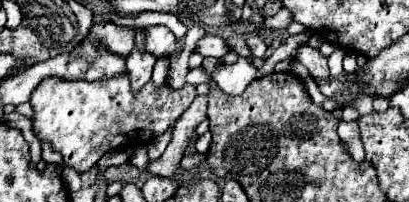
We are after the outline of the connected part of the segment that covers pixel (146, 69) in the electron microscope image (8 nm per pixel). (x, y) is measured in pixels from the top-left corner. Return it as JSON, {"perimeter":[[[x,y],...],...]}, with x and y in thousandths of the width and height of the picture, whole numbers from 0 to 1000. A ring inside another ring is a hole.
{"perimeter":[[[340,153],[330,173],[330,233],[311,272],[311,351],[315,351],[325,450],[340,450],[369,391],[379,302],[384,302],[384,282],[369,272],[364,252],[355,252],[355,163]]]}

